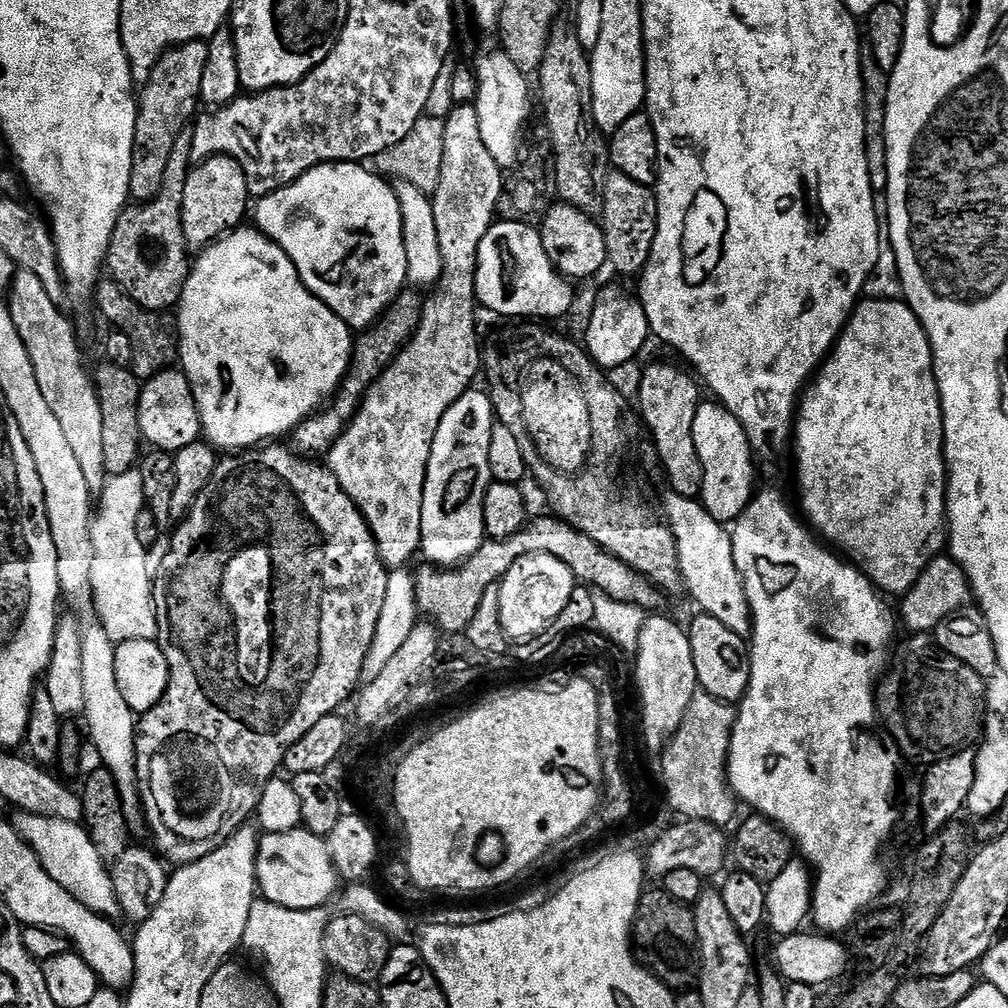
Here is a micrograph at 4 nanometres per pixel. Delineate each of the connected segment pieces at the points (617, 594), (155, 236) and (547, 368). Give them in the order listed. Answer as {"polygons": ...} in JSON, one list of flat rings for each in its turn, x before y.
{"polygons":[[[552,514,547,515,537,520,536,517,529,519,518,534,505,540,485,539,484,545,471,558,451,570,437,570,427,562,421,563,421,568,414,572,419,615,435,624,441,633,467,633,470,621,482,602,482,594,497,587,518,558,526,558,530,554,550,554,558,558,558,562,566,562,577,581,581,585,591,586,599,595,633,604,648,614,663,609,660,607,666,601,665,593,651,584,642,573,635,572,626,562,605,552,598,542,586,538,586,534,574,530,564,520,558,520]],[[193,127,182,130,170,153,166,178,162,178,162,190,152,200,125,207,110,238,106,268,112,271,109,272,111,279,126,294,130,294,138,306,151,312,167,313,175,309,180,303,184,284,188,281,190,249,182,230,182,194,186,190,186,178,193,163,192,154,196,152,197,140]],[[536,358,531,361,532,369,526,372,522,384,522,414,526,418,526,430,538,450,538,454,550,466,554,466,565,474,576,474,580,468,589,463,592,455,592,423,590,410,586,410,586,398,582,398,582,390,574,378,570,378,570,370,566,370,558,360]]]}

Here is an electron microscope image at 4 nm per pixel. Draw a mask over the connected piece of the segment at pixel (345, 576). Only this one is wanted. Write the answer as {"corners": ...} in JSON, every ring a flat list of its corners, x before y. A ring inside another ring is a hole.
{"corners":[[260,446,255,450,244,450,239,454,229,455,232,456,229,460,221,459,217,463,210,482,206,482,202,494,198,494,198,498,194,502,194,506,188,511,187,516,175,525,176,533,170,536,166,558,162,562,160,569,154,573,152,601,156,607,156,635,160,648,166,654,166,662,168,663,168,689,166,690,166,694,149,712,145,712,139,717,136,729,136,763,142,769,143,775,144,772,148,775,148,792,152,795,153,806,156,807,156,813,152,816,152,828,156,831,155,851,165,861,173,860,173,865,176,866,193,864,195,860,206,858,206,854,210,854,214,849,223,846,239,828,245,827,249,823,250,817,255,813,258,805,260,805,262,790,279,773,276,771,281,771,290,746,294,746,294,742,298,742,303,736,310,734,310,730,314,730,314,726,318,726,318,722,322,722,322,718,333,715,337,710,340,710,336,708,342,707,347,702,348,695,350,695,350,700,350,697,357,691,358,685,361,683,364,674,364,663,368,657,370,646,374,642,374,634,378,630,378,614,382,614,382,602,386,602,386,582,388,581,390,570,382,562,374,534,370,530,366,518,358,510,356,503,350,498,350,494,346,494,346,490,342,490,342,486,338,486,338,478,334,478,332,471,323,463,317,462,312,458,305,458,288,446,285,446,285,448,272,447,276,446]]}

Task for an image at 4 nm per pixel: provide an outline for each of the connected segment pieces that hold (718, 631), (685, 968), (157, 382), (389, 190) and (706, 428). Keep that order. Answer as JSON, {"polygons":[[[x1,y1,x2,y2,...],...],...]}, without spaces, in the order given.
{"polygons":[[[696,614,692,625,687,625,686,631,690,642,690,654,694,658,697,685,703,691,714,694,714,698,725,700,730,705,743,700,752,669,752,657,745,637,734,634,730,626,722,626,718,618,703,614]],[[662,890,645,891,636,911,634,936,639,947,641,944,652,955,651,971,659,976,669,988,688,990,699,981,698,926,694,926,694,914,689,905,670,898,670,894,666,894]],[[183,371,160,372,143,381,140,389,138,422,141,437,147,443,149,440,153,449,161,452,174,454,178,450,182,450,182,446,190,446,201,439,200,411,196,405,190,382,185,378]],[[360,162,350,164,320,164,314,170,302,174,302,178,298,178,292,184,287,184,282,190,271,192,269,196,259,197,257,204,260,205,257,208,255,205,254,208,254,216,256,212,256,220,254,220,255,227,259,228,265,236,269,236,278,246,282,246,282,250,286,250,290,262,294,262,294,266,298,270,298,274,305,286,322,303,330,306,330,310,334,310,334,314,338,314,338,318,342,318,342,322,346,322,349,328,353,330,363,330,372,327,384,315,387,308,396,301,396,297,405,291,408,284,406,246,402,238,402,210,398,206,395,187,385,177,372,170,367,172,364,168,367,167]],[[701,403,694,418,694,446,698,446,698,458,704,471,699,499,715,520,728,526,743,514,744,507,752,500,757,487,757,461,738,418,734,418,723,404,711,403]]]}

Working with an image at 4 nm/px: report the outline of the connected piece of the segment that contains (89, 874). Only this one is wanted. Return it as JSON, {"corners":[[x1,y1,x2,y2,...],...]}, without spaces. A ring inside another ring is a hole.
{"corners":[[17,811,15,815,14,827,17,834,30,845,46,874,50,874,50,878,54,878,54,882,58,882,62,890,74,894,74,898,78,898,82,906,86,906,97,916,116,918,121,915,109,865,104,863,94,842,88,837,87,827,29,812]]}

